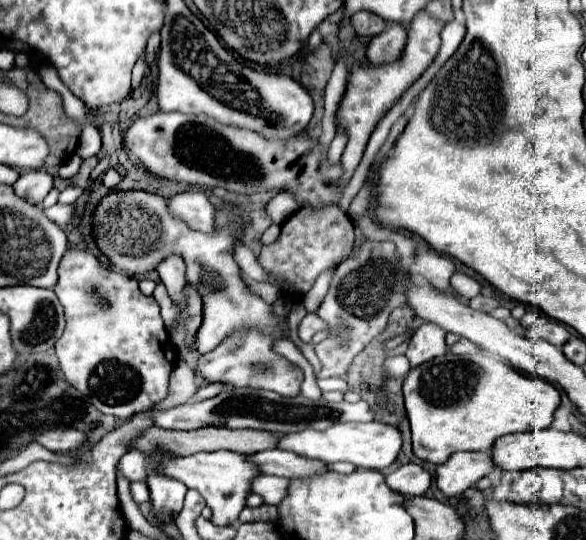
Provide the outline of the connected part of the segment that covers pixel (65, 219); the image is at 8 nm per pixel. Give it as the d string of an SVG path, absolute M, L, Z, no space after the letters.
M55 203L53 207L45 209L45 215L47 215L49 219L53 219L59 227L67 227L67 225L71 225L71 219L75 217L75 205Z

